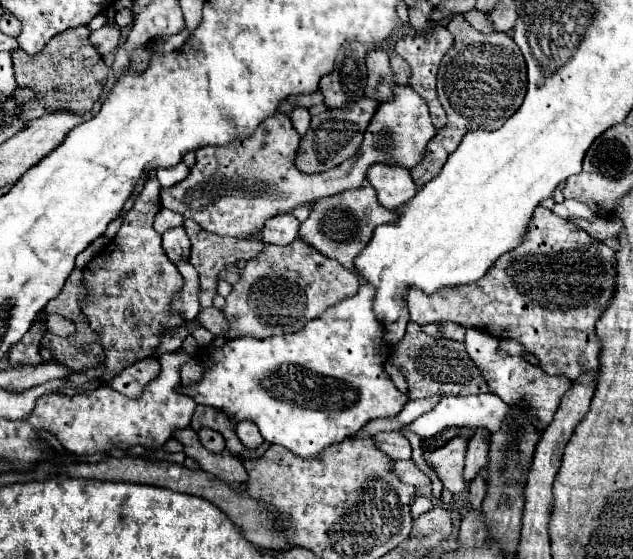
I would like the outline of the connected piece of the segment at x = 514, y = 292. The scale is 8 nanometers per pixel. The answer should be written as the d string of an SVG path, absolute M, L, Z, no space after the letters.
M538 206L530 220L530 228L522 238L518 248L500 256L486 276L474 284L462 284L458 288L442 288L434 296L424 296L422 290L410 288L408 308L410 320L424 326L432 322L456 322L464 328L482 328L496 338L514 338L524 346L524 352L538 358L540 368L546 374L564 374L570 380L576 380L586 370L596 370L600 364L598 338L592 336L594 326L602 312L608 308L614 296L614 250L606 244L594 240L578 226L556 216L552 210Z

